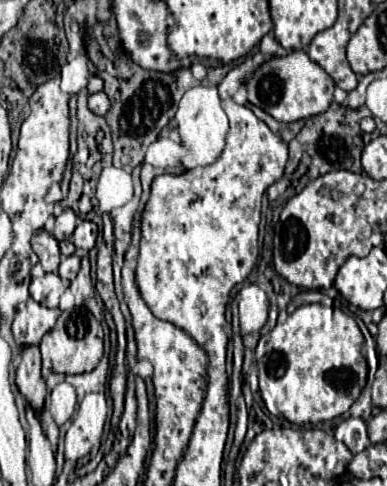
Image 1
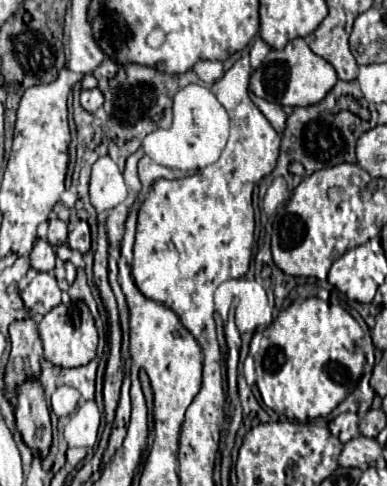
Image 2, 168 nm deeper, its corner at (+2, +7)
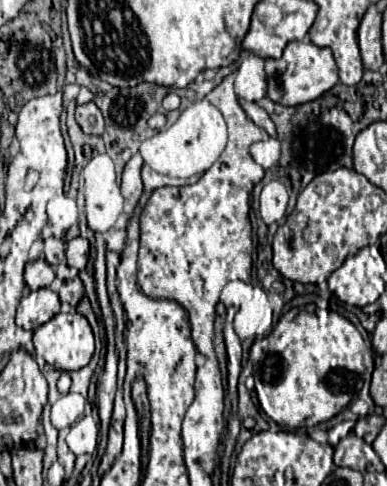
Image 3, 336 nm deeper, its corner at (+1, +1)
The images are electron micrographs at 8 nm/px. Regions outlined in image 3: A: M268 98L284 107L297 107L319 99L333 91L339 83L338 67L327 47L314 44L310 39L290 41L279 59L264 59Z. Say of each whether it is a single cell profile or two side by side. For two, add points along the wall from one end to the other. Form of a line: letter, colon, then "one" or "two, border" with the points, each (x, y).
A: one

